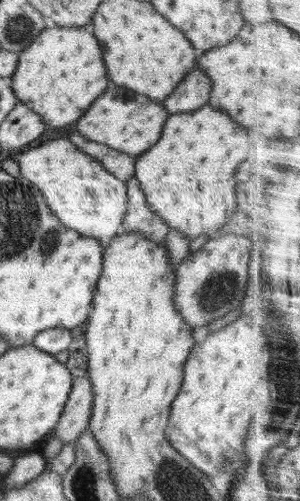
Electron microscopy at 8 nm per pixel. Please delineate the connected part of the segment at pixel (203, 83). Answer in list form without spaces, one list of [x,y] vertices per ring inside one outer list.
[[[195,64],[193,70],[174,88],[162,102],[168,116],[194,112],[209,100],[211,81],[201,67]]]

